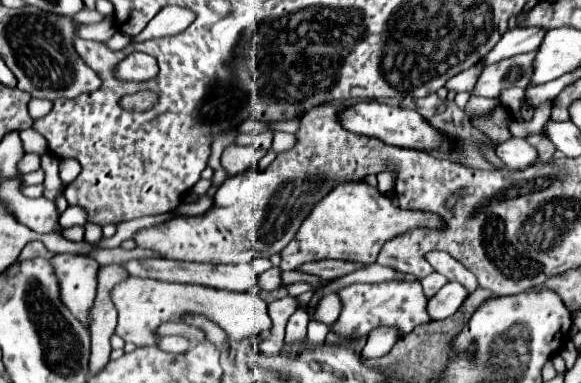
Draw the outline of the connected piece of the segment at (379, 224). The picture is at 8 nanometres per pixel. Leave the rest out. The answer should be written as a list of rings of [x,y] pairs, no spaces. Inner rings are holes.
[[[366,181],[340,183],[336,185],[304,219],[296,237],[284,251],[280,251],[280,269],[292,271],[308,261],[320,259],[344,259],[358,263],[374,263],[382,245],[414,227],[438,227],[440,217],[422,211],[404,211],[392,203],[386,195],[380,195],[376,187],[370,187]]]

